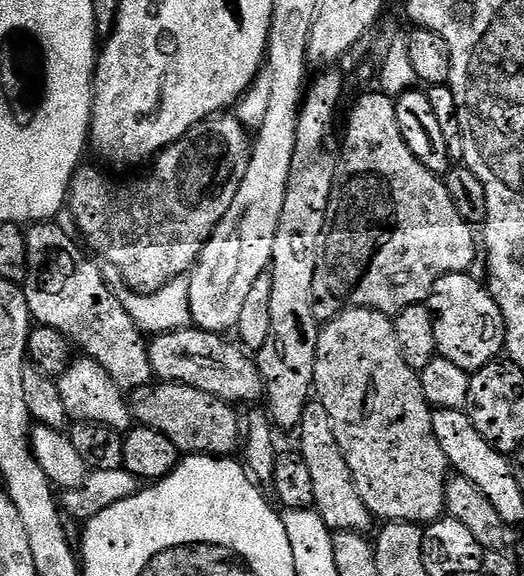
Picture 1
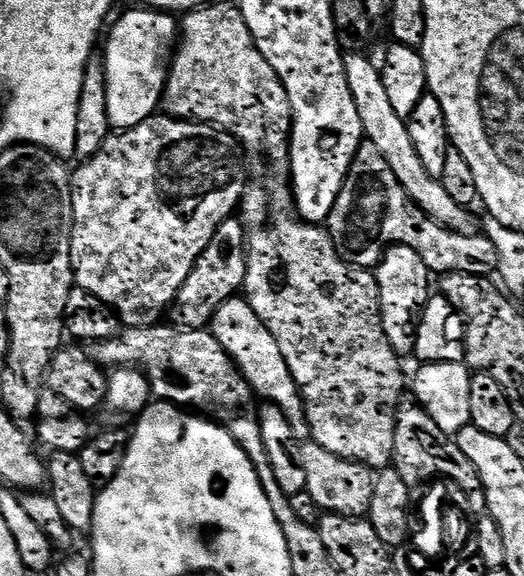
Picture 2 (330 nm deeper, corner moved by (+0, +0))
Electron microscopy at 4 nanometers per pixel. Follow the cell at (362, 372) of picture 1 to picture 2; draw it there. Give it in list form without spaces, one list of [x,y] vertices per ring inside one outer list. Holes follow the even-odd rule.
[[[211,2],[203,8],[196,8],[189,11],[182,20],[182,35],[178,40],[178,47],[174,52],[174,59],[166,73],[166,83],[162,97],[162,108],[169,116],[174,116],[178,120],[198,120],[201,124],[214,124],[218,128],[223,128],[225,132],[236,137],[241,145],[249,153],[256,156],[264,156],[268,163],[268,169],[264,176],[260,176],[251,181],[248,190],[244,194],[244,199],[240,202],[238,209],[242,217],[242,223],[248,233],[248,265],[246,266],[246,278],[244,279],[243,295],[248,304],[262,318],[262,322],[274,334],[278,346],[282,350],[282,356],[286,358],[286,364],[290,366],[290,372],[294,374],[296,385],[300,387],[300,393],[304,399],[306,412],[308,414],[308,431],[311,443],[322,446],[322,450],[330,450],[330,454],[338,454],[338,458],[347,460],[357,460],[359,464],[365,464],[367,468],[381,470],[389,467],[393,463],[392,455],[396,450],[396,421],[398,419],[398,409],[405,399],[406,380],[404,384],[404,372],[400,369],[401,357],[390,346],[388,335],[384,329],[384,319],[380,313],[380,287],[375,275],[369,269],[357,268],[356,265],[345,260],[332,235],[327,227],[318,224],[308,224],[300,219],[300,212],[296,209],[296,199],[292,193],[292,169],[290,167],[290,137],[292,135],[292,107],[290,98],[284,89],[284,83],[278,78],[274,66],[266,60],[262,50],[256,44],[250,32],[250,26],[246,24],[246,18],[242,18],[239,7],[235,3],[217,4]]]

